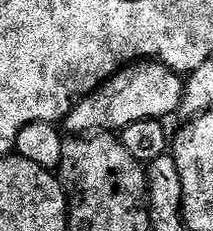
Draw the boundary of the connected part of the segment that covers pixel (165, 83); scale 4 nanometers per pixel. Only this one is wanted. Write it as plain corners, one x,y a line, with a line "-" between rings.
137,61
129,63
117,75
112,75
103,85
81,101
62,121
69,136
87,137
93,133
118,133
134,121
163,120
164,115
176,115
184,96
184,79
181,72
171,71
164,63

